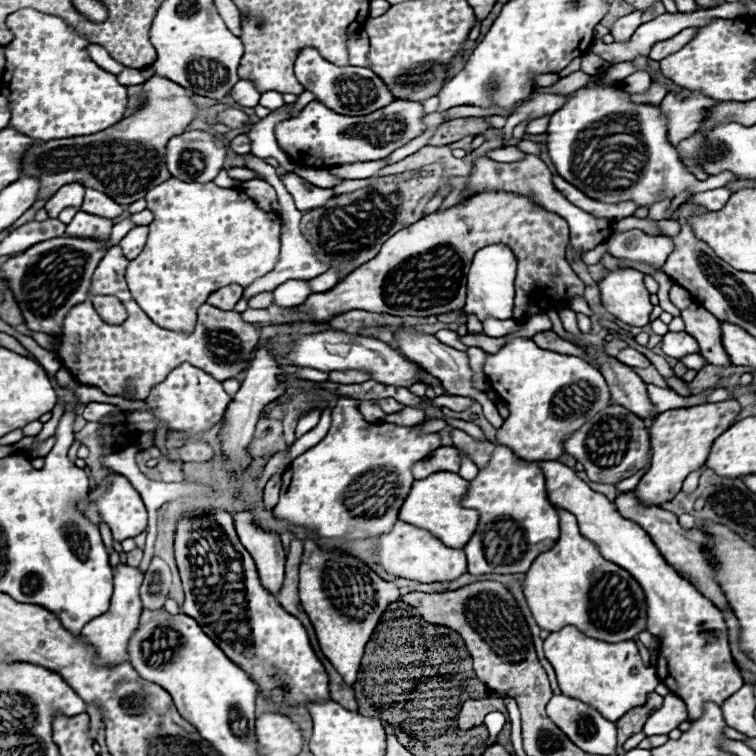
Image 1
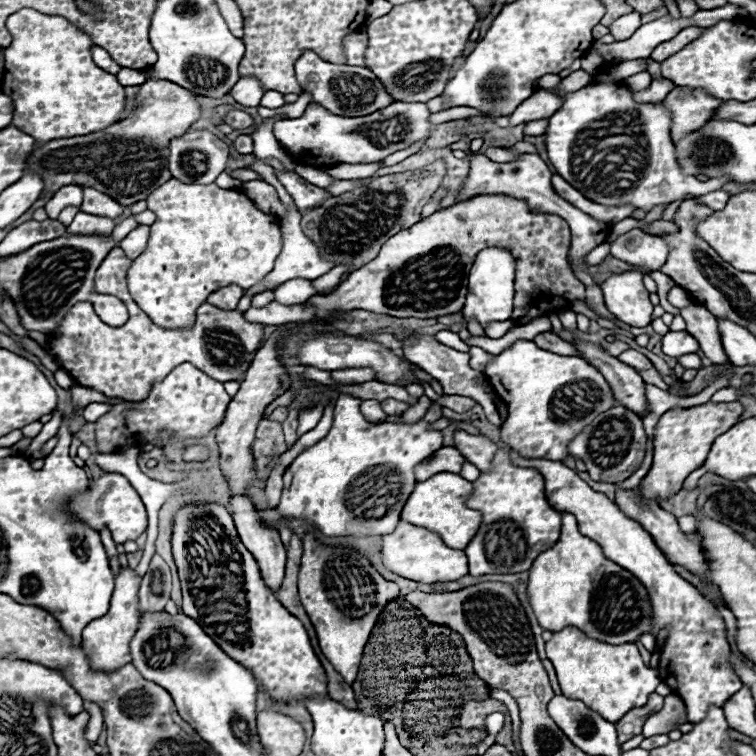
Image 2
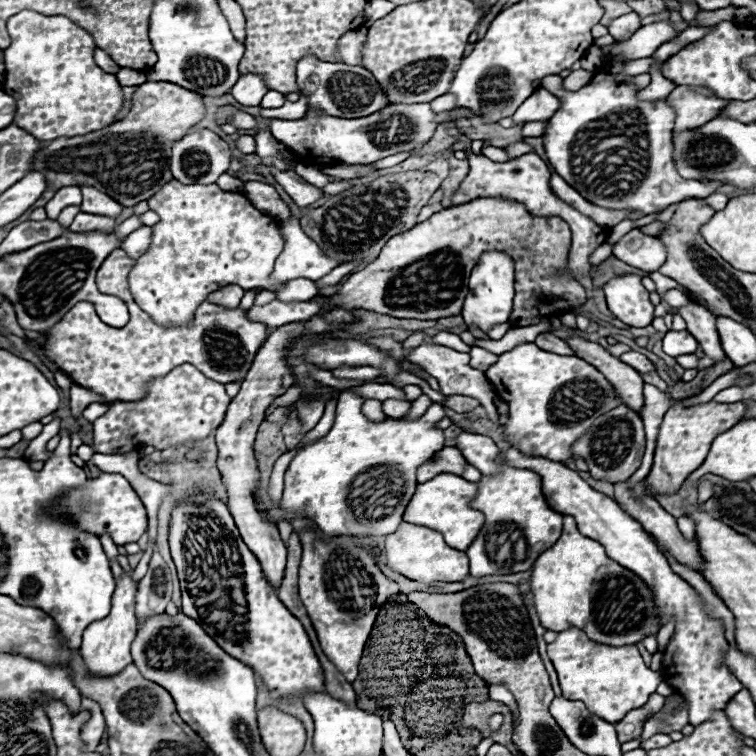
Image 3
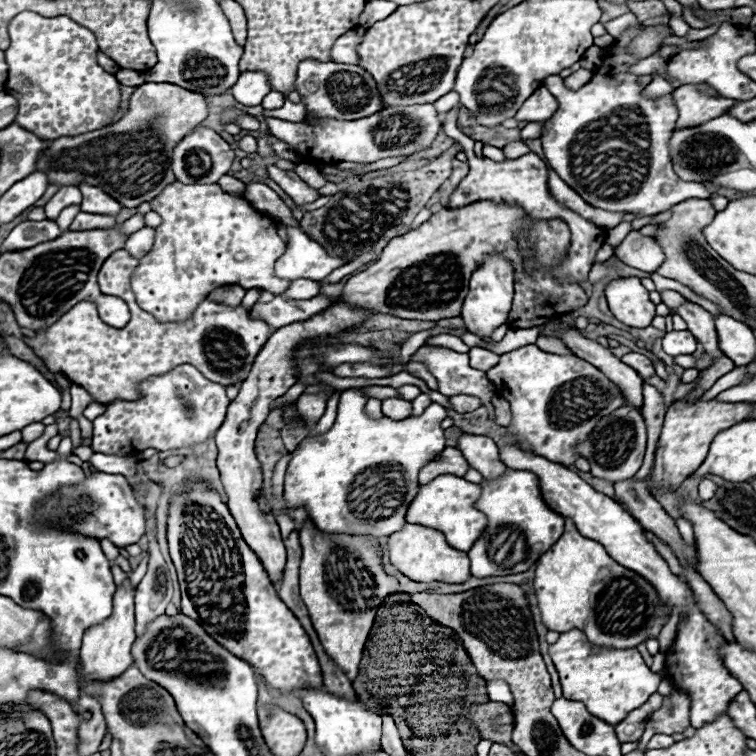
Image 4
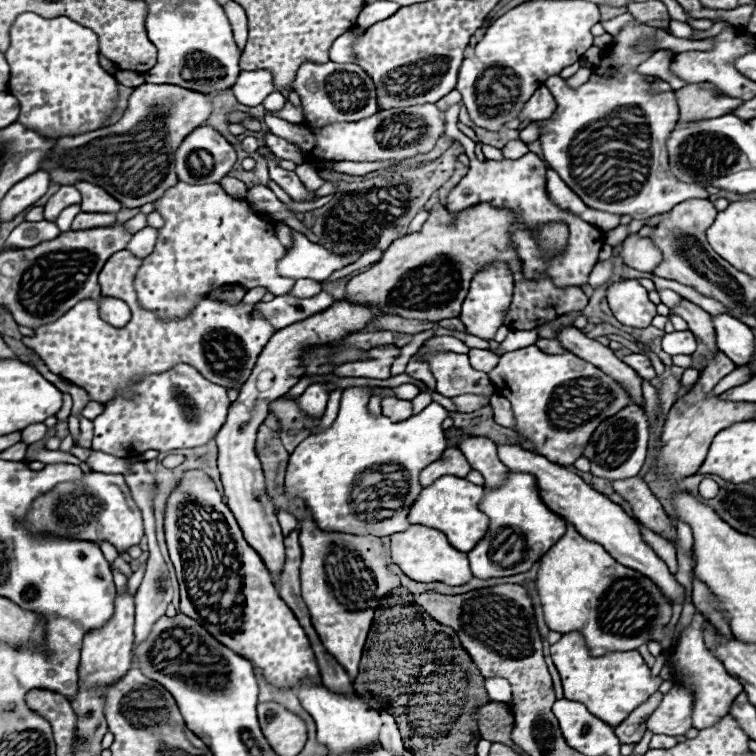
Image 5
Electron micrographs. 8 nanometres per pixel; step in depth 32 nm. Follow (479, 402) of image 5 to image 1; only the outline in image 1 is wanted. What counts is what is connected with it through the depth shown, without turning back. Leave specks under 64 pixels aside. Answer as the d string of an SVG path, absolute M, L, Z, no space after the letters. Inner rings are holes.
M438 396L438 398L432 398L430 404L438 406L438 408L446 406L450 410L462 412L462 410L466 410L470 406L470 398L464 398L464 396Z

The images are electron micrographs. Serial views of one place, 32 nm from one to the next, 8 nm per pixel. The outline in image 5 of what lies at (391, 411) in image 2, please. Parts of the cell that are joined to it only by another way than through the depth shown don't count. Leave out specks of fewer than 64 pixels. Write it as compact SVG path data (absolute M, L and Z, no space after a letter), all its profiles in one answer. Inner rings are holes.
M388 396L382 400L382 414L392 418L394 422L406 420L412 414L412 402L410 400L400 400L396 396Z

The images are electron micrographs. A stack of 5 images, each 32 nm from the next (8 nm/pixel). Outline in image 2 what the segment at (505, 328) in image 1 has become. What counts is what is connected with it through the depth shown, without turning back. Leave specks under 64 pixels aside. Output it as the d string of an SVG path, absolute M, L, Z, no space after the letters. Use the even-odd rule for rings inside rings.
M509 319L504 322L491 322L489 325L485 328L485 334L486 336L494 339L501 338L504 336L508 331L512 330L516 327L516 324L513 320Z

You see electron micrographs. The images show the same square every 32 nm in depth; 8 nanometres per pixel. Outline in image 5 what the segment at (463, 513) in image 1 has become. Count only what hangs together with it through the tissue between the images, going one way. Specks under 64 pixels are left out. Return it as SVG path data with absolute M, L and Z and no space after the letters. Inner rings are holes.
M440 476L430 486L422 488L420 496L416 498L416 502L410 508L408 522L436 528L436 530L446 534L448 542L456 550L470 552L476 546L476 542L486 534L486 530L490 526L488 516L478 510L478 502L482 500L482 496L484 496L482 486L476 486L476 484L472 484L464 478L458 478L458 476Z

